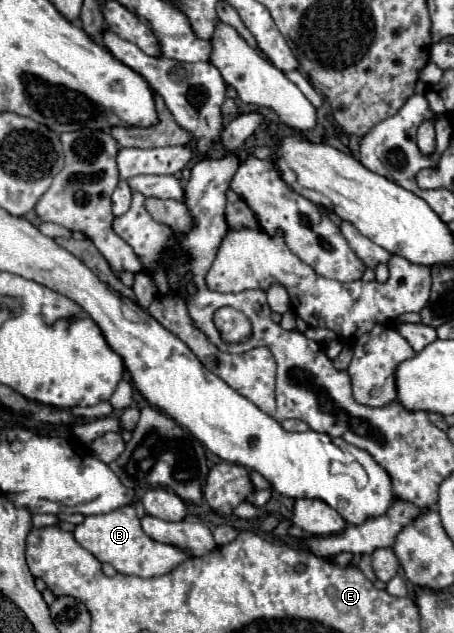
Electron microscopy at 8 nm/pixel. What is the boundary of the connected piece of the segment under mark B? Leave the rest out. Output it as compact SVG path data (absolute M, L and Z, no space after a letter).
M124 506L124 508L118 508L118 510L114 510L110 514L102 514L102 516L84 518L82 514L60 514L58 518L78 524L74 530L76 542L82 548L86 548L88 552L92 552L100 562L110 562L120 574L132 574L132 576L140 576L140 578L162 576L188 558L188 554L184 554L180 548L160 544L160 542L154 542L152 538L148 538L144 534L140 520L132 506Z

